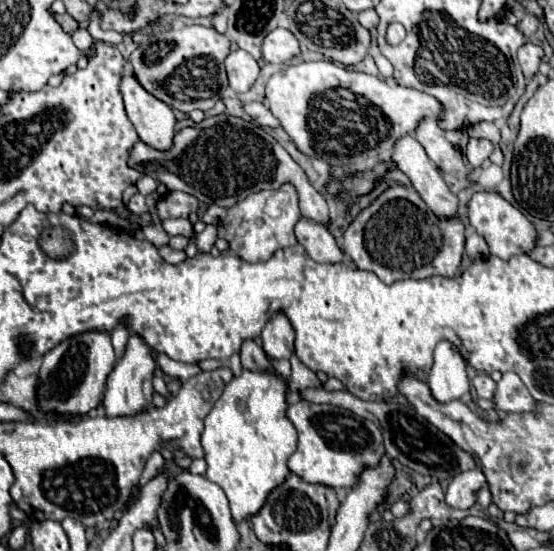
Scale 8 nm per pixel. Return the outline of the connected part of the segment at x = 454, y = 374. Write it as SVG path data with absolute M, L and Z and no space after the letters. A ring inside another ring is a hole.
M447 340L439 342L435 348L435 362L429 372L429 388L439 402L449 402L469 392L465 358L461 352L457 352L457 346L449 344Z

